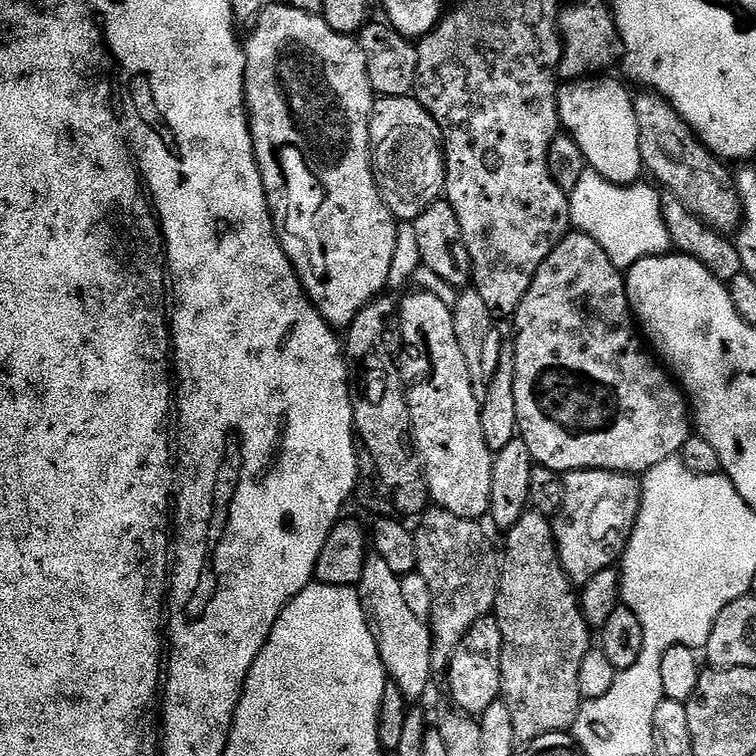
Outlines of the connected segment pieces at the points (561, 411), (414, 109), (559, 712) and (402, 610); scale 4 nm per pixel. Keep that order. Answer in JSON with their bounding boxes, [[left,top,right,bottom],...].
[[514,231,694,474],[368,96,444,221],[494,511,594,746],[358,550,432,702]]

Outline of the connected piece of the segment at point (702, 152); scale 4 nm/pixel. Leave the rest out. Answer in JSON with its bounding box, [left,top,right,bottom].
[632,94,742,234]

